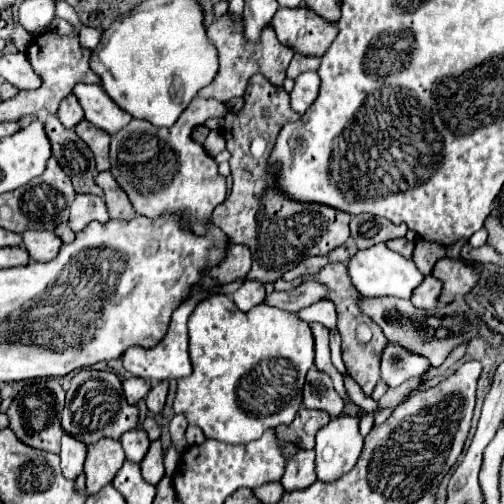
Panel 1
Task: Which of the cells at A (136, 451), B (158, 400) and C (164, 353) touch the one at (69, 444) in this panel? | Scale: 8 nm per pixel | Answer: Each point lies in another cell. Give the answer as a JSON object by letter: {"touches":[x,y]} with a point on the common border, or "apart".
{"A":"apart","B":"apart","C":"apart"}

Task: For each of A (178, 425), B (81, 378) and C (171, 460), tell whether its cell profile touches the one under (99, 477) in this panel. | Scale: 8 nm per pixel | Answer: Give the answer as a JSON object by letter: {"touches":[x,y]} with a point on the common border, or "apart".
{"A":"apart","B":{"touches":[103,438]},"C":"apart"}

